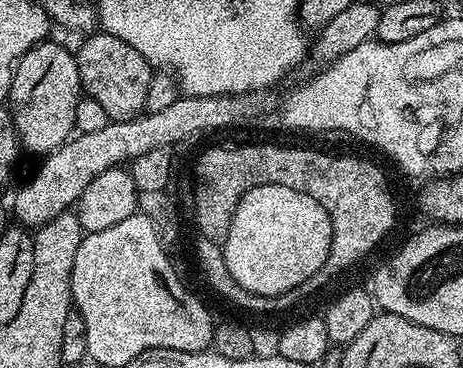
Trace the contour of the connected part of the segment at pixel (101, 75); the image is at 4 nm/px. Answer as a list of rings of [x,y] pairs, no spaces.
[[[103,31],[93,32],[81,41],[75,54],[83,96],[102,103],[109,121],[129,121],[144,113],[154,72],[147,59],[138,55],[130,43],[122,43],[122,39]]]

